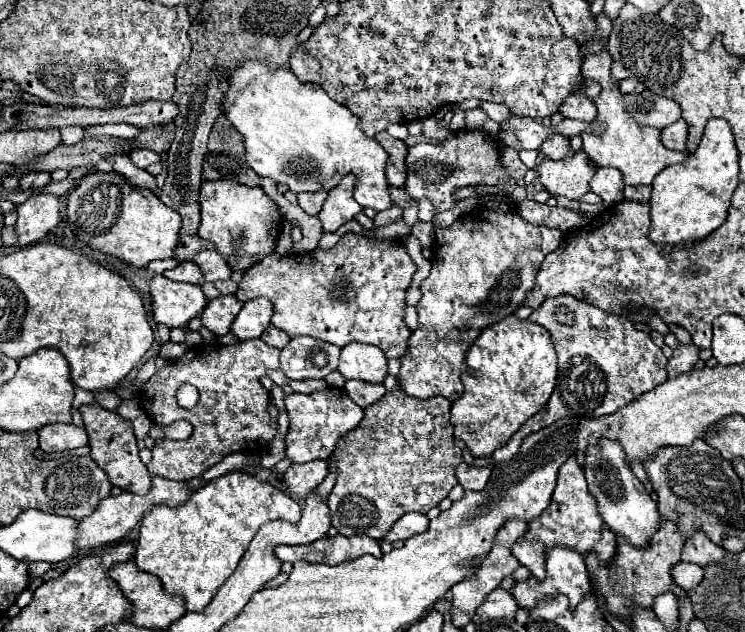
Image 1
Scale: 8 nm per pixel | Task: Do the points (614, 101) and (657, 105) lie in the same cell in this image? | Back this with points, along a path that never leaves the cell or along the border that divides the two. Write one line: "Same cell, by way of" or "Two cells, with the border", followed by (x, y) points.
Two cells, with the border (625, 95), (625, 107), (638, 124), (661, 129)

